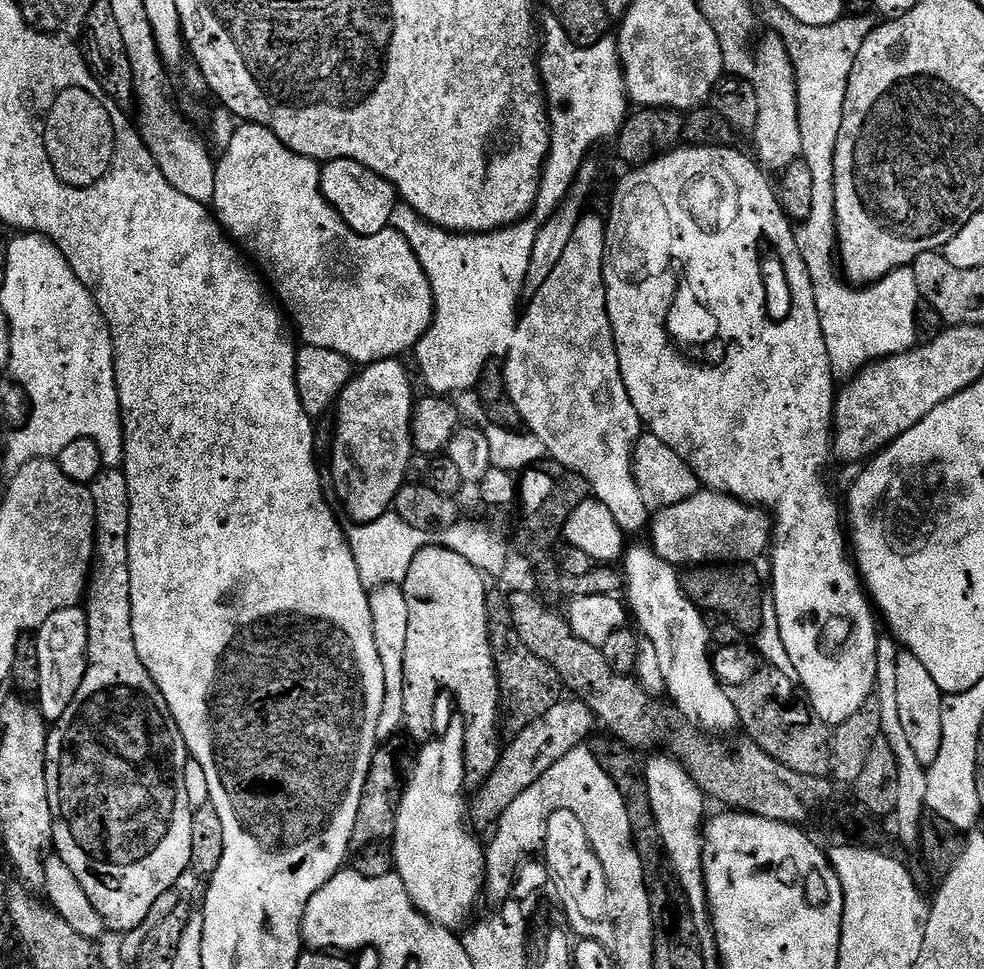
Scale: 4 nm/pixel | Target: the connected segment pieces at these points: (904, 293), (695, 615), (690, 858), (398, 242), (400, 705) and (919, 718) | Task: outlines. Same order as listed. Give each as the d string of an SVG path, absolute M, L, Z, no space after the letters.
M834 194L816 196L816 204L810 202L810 214L805 220L799 221L798 225L804 230L804 244L798 244L798 250L806 262L806 270L814 286L814 302L818 306L818 318L822 322L822 338L826 338L826 354L830 354L833 373L837 377L851 378L875 360L897 356L917 347L916 304L921 303L921 298L918 282L914 278L911 267L895 268L890 275L881 279L884 284L888 284L888 292L876 292L875 284L853 286L849 283L838 267Z
M644 546L644 548L629 547L622 557L623 564L622 572L626 577L626 593L628 592L628 596L626 595L627 607L630 609L631 615L632 612L636 615L643 639L652 643L654 650L658 650L658 662L662 666L664 687L667 695L670 694L676 699L675 707L677 709L680 707L686 715L701 720L701 722L696 722L702 725L705 733L724 734L720 732L737 731L740 723L739 716L735 712L733 703L727 698L725 685L717 679L713 661L710 659L708 624L704 621L705 613L697 608L692 599L684 592L681 573L673 565L667 564L648 546Z
M675 755L656 756L647 761L648 793L654 818L658 822L660 841L664 844L667 863L676 871L676 880L688 899L687 907L698 918L698 926L707 929L710 924L708 890L705 884L704 869L704 791L696 785L687 768Z
M241 123L236 128L236 133L230 141L229 148L222 152L214 168L216 181L212 184L212 200L210 199L214 215L219 220L220 226L225 233L259 265L262 272L262 267L264 267L265 273L263 272L263 275L266 277L267 283L274 289L275 295L278 297L279 303L286 309L291 323L293 325L296 323L300 327L301 337L299 336L299 339L301 341L304 339L303 343L307 347L334 350L345 356L347 360L352 361L353 365L356 366L367 366L376 360L391 360L403 357L403 352L411 353L415 349L416 343L426 335L428 327L432 325L432 313L436 311L436 303L432 297L430 282L426 278L426 274L422 270L410 242L406 240L402 233L395 232L389 226L373 236L363 236L354 230L350 230L350 226L346 226L346 222L329 206L324 195L320 193L320 169L321 165L317 161L308 160L306 157L291 151L268 128L262 127L261 124Z
M383 584L369 595L370 614L374 622L374 640L378 642L378 656L382 658L382 670L386 674L386 694L382 706L382 718L378 718L378 737L381 741L401 731L404 724L404 659L406 658L406 630L410 626L410 610L406 606L403 587Z
M901 651L894 670L894 692L898 706L898 722L906 736L912 756L923 766L930 766L942 746L942 710L944 693L929 670L911 652Z

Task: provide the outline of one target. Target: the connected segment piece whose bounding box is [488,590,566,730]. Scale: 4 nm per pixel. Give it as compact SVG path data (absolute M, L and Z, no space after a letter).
M492 590L488 594L488 626L492 637L492 656L496 659L496 675L499 677L499 693L506 720L519 730L530 726L534 718L542 718L550 706L554 706L565 695L566 689L558 670L542 658L538 658L518 638L518 630L514 630L514 618L508 605L509 597L503 591Z

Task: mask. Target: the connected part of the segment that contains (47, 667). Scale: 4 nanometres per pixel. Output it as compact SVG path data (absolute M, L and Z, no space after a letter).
M77 606L58 610L58 614L50 614L46 622L35 633L40 660L40 686L38 689L38 707L44 715L45 721L55 722L62 718L62 714L70 706L78 686L82 686L82 678L88 669L88 614L83 607Z

